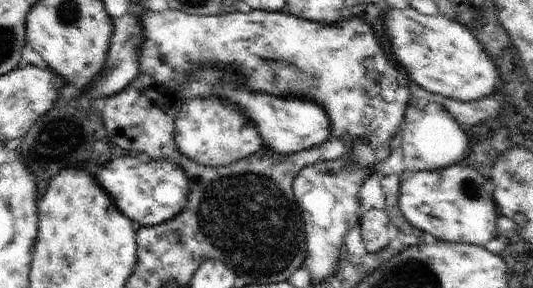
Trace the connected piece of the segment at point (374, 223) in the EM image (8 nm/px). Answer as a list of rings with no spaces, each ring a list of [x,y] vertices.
[[[377,208],[360,215],[360,236],[367,253],[375,253],[389,243],[389,221],[388,213]]]

